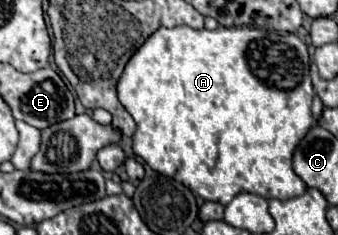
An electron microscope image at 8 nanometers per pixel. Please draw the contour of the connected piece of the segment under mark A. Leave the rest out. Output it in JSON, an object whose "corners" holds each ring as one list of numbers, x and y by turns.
{"corners":[[185,25,173,27,173,29,157,29,129,59,125,71,119,79,117,93,119,93,119,101,125,105,125,109,131,113,131,117,137,123,137,131,133,135,135,155,139,155,153,171,157,171,161,175,167,175,167,177,177,175,177,181,187,185,193,193,197,193,205,201,217,201,221,205,227,205,237,193,243,193,243,191,261,195,265,199,291,199,291,197,303,195,307,191,307,185,303,183,303,179,299,175,295,175,295,171,291,167,291,159,293,159,293,151,295,151,297,143,305,137,305,133,313,125,311,105,315,95,311,77,309,77,307,45,297,35,293,35,293,33,281,35,275,31,249,26,219,26,215,31,207,31,207,29,197,31,197,29,191,29]]}

